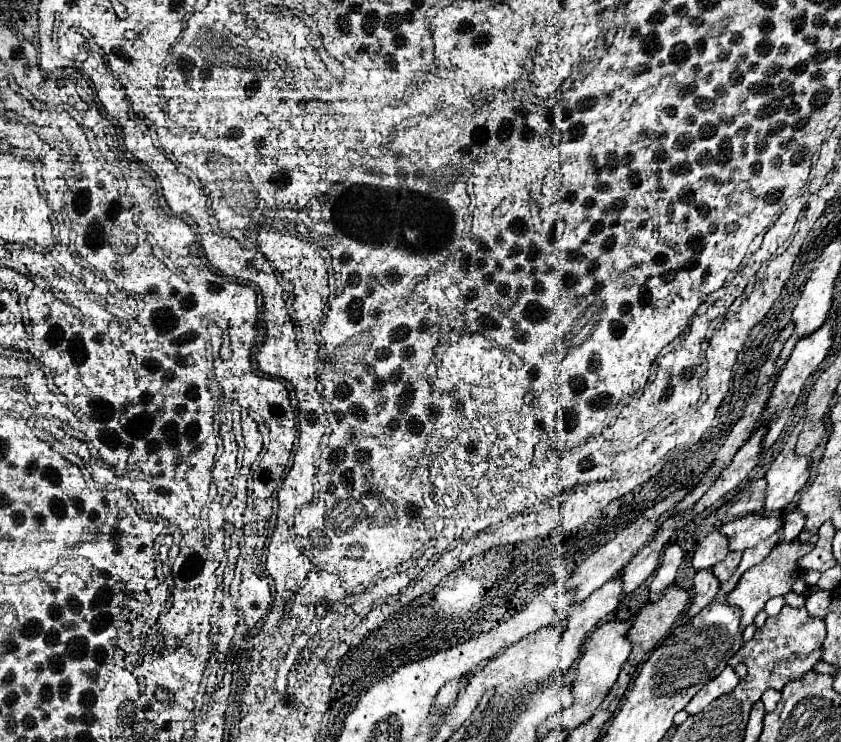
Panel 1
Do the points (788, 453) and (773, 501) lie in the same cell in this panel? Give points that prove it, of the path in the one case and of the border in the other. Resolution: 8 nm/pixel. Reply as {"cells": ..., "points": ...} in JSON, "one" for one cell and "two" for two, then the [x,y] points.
{"cells":"one","points":[[776,494]]}

